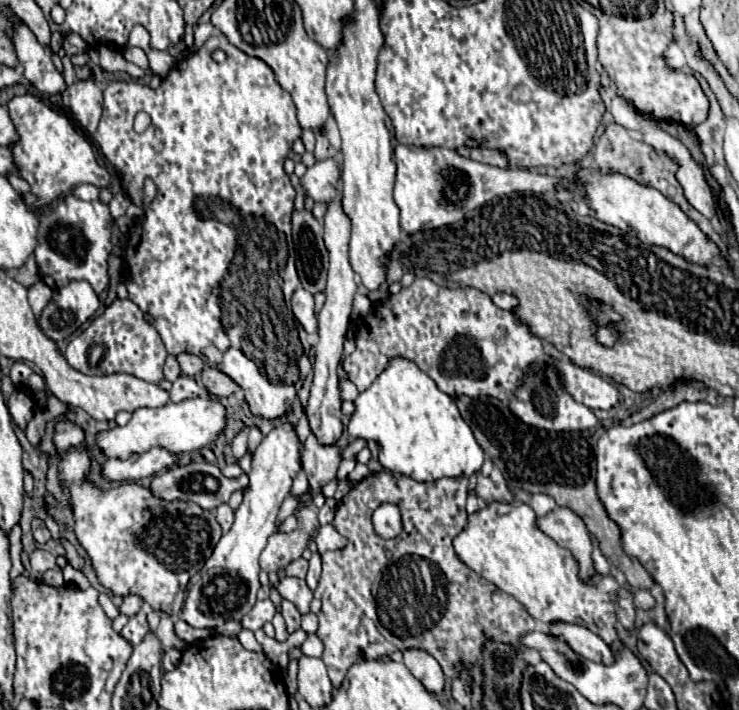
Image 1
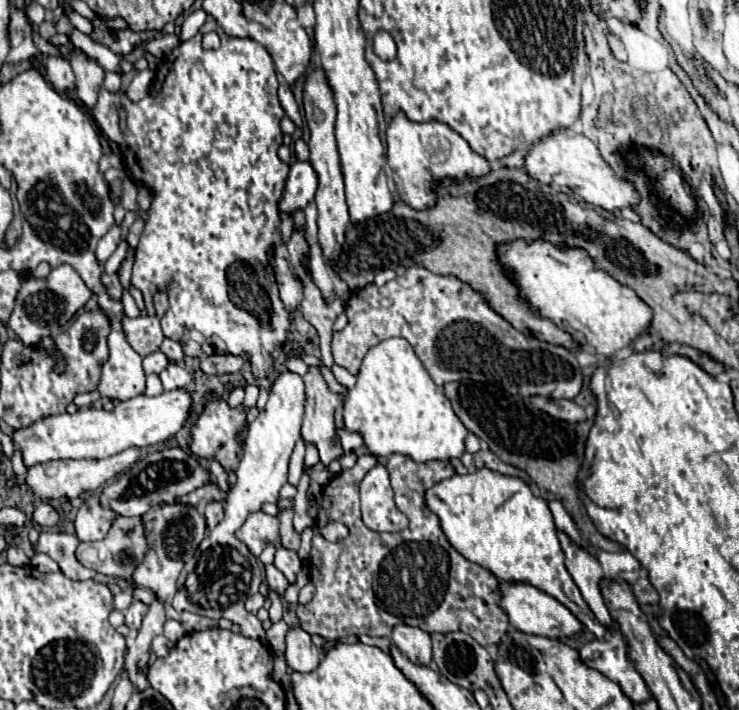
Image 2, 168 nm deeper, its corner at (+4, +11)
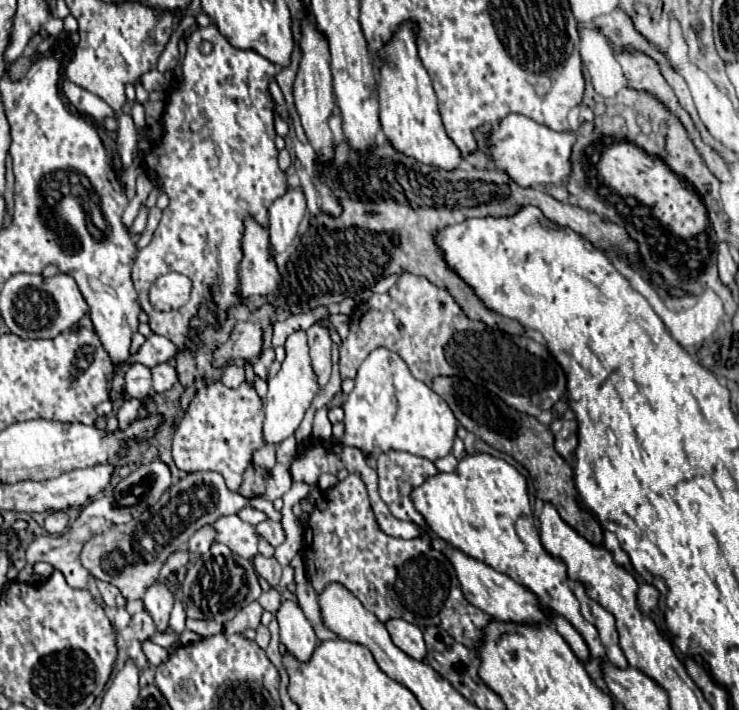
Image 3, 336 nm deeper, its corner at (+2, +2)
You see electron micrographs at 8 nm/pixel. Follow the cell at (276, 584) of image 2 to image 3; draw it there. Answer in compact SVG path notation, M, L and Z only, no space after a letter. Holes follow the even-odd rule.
M257 553L257 555L253 557L253 565L255 565L255 571L257 571L263 579L267 579L267 583L269 583L271 587L277 587L279 577L281 577L281 565L279 565L279 561L277 561L275 557L263 557L261 553Z

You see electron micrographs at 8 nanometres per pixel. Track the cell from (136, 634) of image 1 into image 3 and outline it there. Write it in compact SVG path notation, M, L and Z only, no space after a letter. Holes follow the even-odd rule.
M145 609L131 617L131 627L139 641L145 641L145 639L151 639L153 635L157 635L157 627L153 625L153 619L149 617L149 613L145 613Z

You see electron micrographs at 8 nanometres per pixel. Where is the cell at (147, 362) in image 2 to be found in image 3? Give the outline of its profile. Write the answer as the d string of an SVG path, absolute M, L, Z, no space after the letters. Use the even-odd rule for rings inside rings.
M131 365L125 371L125 395L133 397L133 399L141 399L147 397L151 391L151 371L145 365Z

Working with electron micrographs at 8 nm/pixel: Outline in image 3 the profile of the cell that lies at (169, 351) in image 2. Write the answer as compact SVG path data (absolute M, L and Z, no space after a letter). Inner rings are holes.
M151 333L137 353L129 353L127 363L141 363L141 365L153 367L157 363L173 359L175 353L177 353L177 347L169 339Z

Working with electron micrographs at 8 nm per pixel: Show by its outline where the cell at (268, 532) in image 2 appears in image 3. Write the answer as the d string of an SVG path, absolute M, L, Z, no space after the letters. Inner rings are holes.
M237 515L233 517L219 517L213 523L215 529L215 541L227 545L233 553L245 559L253 559L257 553L257 539L259 533L253 525L241 521Z

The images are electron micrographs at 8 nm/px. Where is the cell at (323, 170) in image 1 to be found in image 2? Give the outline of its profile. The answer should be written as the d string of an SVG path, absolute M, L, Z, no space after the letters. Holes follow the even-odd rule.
M297 160L295 164L291 164L289 178L287 178L279 208L283 212L289 212L289 210L295 212L297 208L305 208L315 198L317 184L319 184L319 178L315 176L311 162L299 162Z

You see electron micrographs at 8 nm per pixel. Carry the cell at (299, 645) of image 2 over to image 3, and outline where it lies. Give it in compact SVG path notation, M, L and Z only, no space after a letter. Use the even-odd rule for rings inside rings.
M285 599L277 611L281 643L299 661L307 661L317 647L317 635L295 599Z

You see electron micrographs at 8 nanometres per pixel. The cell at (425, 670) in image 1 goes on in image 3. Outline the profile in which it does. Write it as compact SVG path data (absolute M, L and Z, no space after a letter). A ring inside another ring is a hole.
M393 619L385 623L393 643L405 651L409 657L413 659L423 659L425 657L425 643L423 643L423 633L417 625L409 625L407 621L401 619Z

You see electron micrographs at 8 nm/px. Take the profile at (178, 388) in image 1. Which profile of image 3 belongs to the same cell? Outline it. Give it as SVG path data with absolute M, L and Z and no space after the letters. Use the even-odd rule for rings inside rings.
M159 363L159 365L151 367L151 375L153 375L153 391L157 391L157 393L171 389L173 383L177 381L177 371L175 371L173 363Z

